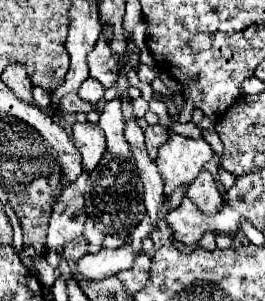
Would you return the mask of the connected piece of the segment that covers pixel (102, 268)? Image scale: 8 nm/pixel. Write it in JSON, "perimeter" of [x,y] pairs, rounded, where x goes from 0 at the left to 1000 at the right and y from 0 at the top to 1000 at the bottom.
{"perimeter":[[[558,718],[498,764],[498,784],[483,804],[468,804],[453,824],[423,831],[377,831],[362,844],[325,844],[294,864],[294,904],[317,930],[385,930],[408,917],[430,917],[438,904],[483,897],[506,877],[506,857],[536,837],[536,797],[566,784],[566,771],[589,751],[566,738]]]}

